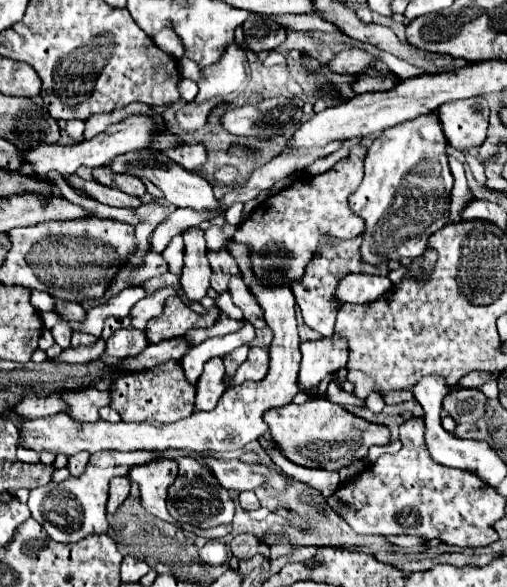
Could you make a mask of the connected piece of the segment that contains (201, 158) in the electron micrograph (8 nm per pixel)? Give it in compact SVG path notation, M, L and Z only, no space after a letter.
M202 143L198 145L184 145L184 147L178 147L178 149L170 149L170 151L164 151L170 159L174 159L176 163L180 163L184 169L190 169L192 173L198 173L202 175L204 173L204 163L208 159L208 151Z

